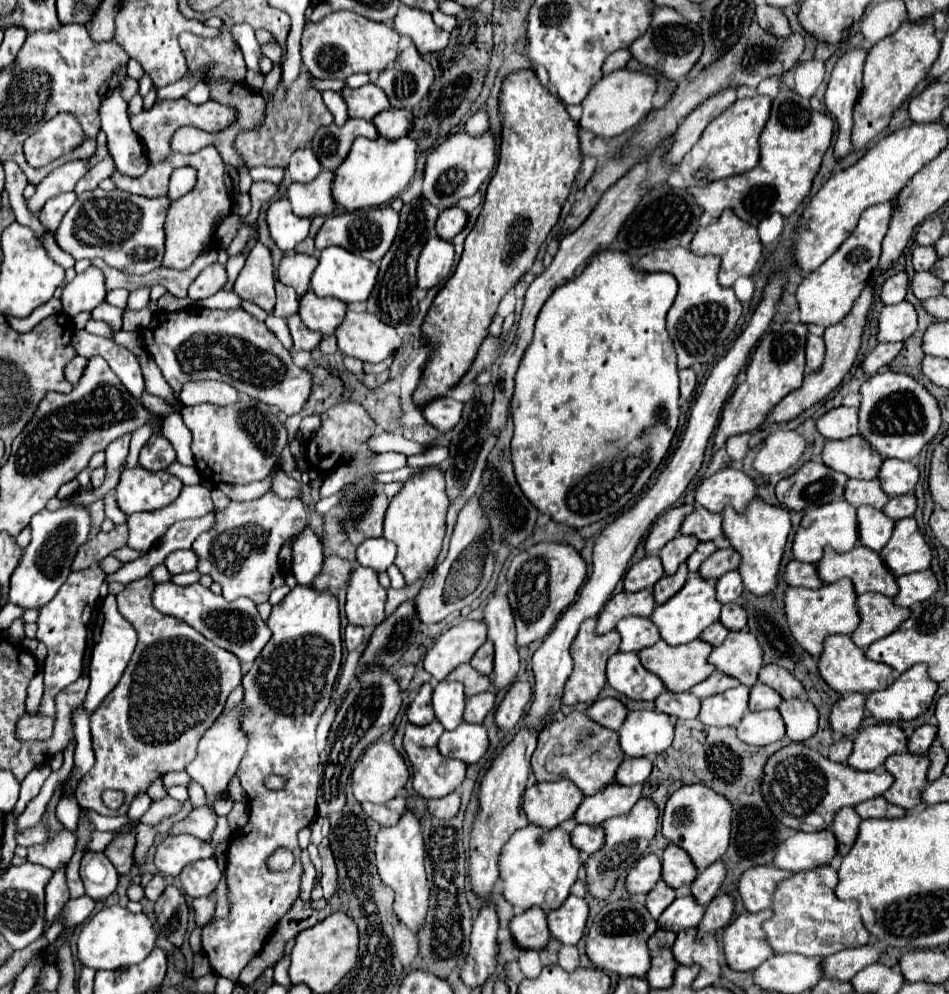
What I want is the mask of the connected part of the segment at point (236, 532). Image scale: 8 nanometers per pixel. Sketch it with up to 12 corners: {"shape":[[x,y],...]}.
{"shape":[[300,499],[216,511],[192,549],[228,601],[268,601]]}

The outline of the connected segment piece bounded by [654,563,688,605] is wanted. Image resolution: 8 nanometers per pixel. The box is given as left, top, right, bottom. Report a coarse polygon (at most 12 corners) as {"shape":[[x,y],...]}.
{"shape":[[686,563],[674,575],[654,585],[656,603],[662,605],[684,587]]}

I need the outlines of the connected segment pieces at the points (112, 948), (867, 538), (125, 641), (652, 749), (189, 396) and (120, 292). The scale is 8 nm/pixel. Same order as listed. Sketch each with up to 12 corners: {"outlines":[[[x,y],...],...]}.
{"outlines":[[[144,913],[88,919],[78,959],[94,971],[140,963],[156,945]],[[868,505],[860,507],[860,543],[882,551],[894,521]],[[116,597],[102,601],[94,629],[92,713],[120,681],[136,647],[134,627]],[[630,711],[618,735],[624,755],[658,755],[674,725],[660,711]],[[188,381],[180,389],[184,405],[228,405],[240,397],[224,381]],[[119,288],[108,291],[105,299],[123,310],[129,292]]]}

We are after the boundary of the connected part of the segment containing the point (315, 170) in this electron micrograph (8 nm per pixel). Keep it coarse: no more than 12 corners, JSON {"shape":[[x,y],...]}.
{"shape":[[312,149],[292,153],[286,169],[292,181],[308,183],[320,173]]}

